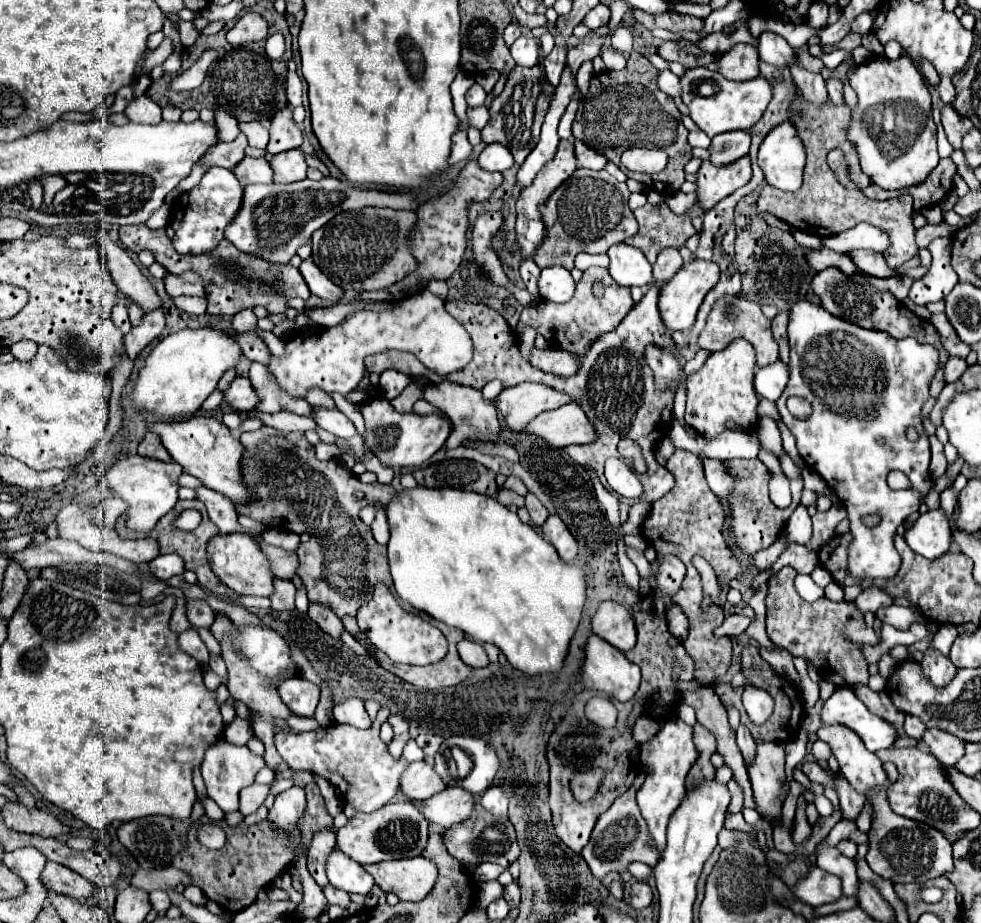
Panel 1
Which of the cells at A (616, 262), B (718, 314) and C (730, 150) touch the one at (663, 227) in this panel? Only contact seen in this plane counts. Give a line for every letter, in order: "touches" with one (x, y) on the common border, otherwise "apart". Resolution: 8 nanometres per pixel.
A: touches (640, 250)
B: apart
C: apart

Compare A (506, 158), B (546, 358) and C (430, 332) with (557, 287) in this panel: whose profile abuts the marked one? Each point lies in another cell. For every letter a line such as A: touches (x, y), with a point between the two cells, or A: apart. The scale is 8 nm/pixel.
A: apart
B: apart
C: apart

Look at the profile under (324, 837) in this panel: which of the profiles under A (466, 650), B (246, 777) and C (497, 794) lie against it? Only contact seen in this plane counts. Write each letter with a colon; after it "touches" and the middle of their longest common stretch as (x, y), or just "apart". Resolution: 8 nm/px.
A: apart
B: apart
C: apart

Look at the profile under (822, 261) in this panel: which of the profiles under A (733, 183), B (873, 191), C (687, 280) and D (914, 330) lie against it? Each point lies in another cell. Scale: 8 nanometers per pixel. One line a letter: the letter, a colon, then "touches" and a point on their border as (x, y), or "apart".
A: apart
B: apart
C: apart
D: touches (839, 269)

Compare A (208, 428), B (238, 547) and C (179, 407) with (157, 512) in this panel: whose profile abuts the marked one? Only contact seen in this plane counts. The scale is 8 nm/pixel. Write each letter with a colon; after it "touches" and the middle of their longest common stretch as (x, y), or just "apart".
A: touches (179, 464)
B: apart
C: apart

